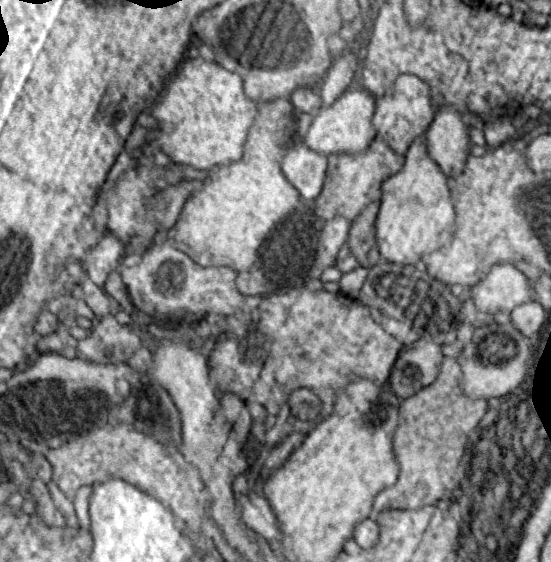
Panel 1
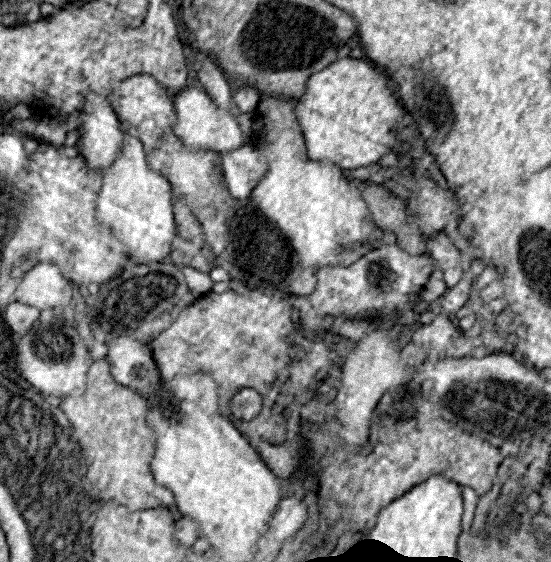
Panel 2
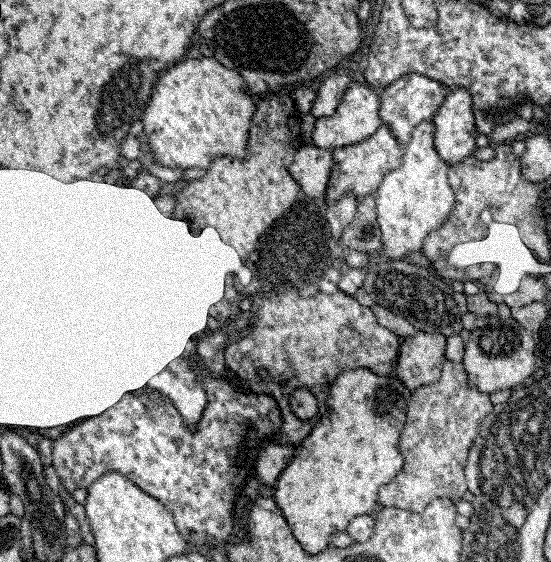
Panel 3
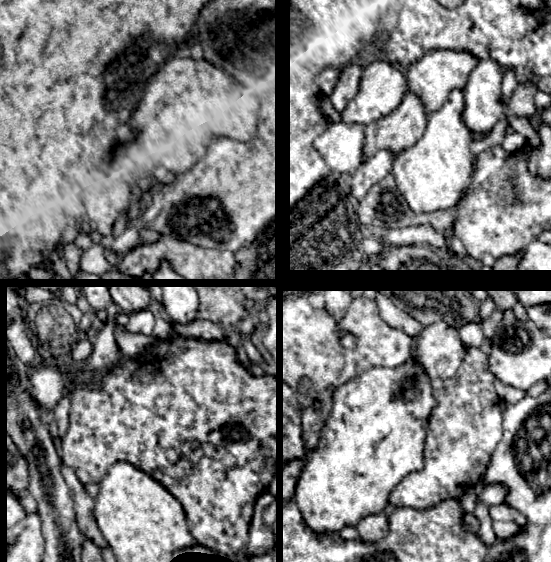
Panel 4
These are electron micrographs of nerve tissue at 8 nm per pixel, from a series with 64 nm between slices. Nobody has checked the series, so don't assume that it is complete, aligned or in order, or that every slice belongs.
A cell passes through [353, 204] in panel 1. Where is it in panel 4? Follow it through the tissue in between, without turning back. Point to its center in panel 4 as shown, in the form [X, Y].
[397, 133]

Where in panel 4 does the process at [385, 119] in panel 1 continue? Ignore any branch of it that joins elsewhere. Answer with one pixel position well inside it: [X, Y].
[432, 79]

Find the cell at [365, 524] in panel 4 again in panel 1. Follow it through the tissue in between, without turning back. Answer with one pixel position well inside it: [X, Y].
[367, 537]

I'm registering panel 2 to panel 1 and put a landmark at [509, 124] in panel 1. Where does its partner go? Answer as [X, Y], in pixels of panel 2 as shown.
[41, 124]

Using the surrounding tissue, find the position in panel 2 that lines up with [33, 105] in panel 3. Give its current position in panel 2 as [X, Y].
[517, 105]

